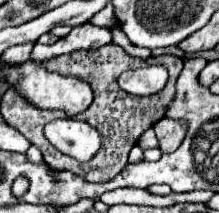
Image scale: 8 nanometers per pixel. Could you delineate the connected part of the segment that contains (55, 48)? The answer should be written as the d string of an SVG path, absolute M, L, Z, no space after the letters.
M84 22L80 26L74 26L66 38L60 38L58 42L50 46L36 42L30 52L30 60L38 62L38 60L46 60L46 58L60 56L66 52L74 52L74 50L94 50L108 42L112 42L112 32L108 28L100 28L90 22Z

